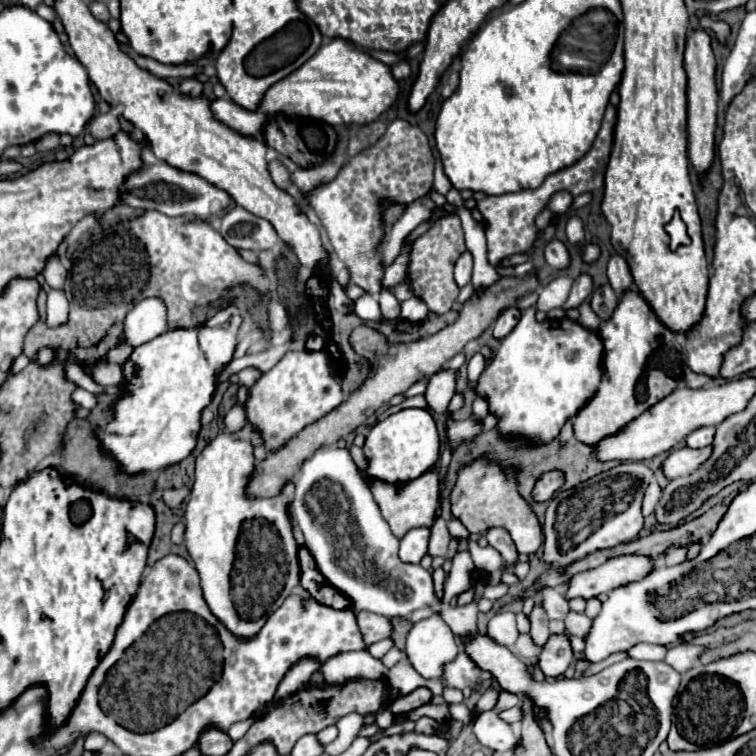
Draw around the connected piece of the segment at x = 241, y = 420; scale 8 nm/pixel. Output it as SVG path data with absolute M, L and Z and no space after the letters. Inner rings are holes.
M233 406L229 412L227 412L227 416L223 418L223 422L225 422L225 430L227 432L241 432L243 430L243 426L245 426L245 422L247 422L247 418L245 418L245 410L243 410L243 406Z

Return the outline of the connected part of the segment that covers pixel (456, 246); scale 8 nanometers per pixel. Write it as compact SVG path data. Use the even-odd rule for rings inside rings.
M449 212L449 216L437 218L433 226L413 242L411 254L409 254L409 266L407 266L409 286L411 290L415 290L415 296L423 298L423 302L431 312L445 314L451 310L451 304L457 300L459 286L453 280L453 266L463 252L465 252L463 228L455 212Z

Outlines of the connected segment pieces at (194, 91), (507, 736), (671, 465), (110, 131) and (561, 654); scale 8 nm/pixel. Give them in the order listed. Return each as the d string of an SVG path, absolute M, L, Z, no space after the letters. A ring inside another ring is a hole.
M189 78L189 80L183 80L183 82L179 84L179 92L185 94L185 96L193 96L193 98L197 98L197 96L201 96L203 86L201 86L201 82L197 82L195 78Z
M485 710L475 716L473 734L483 746L489 746L495 752L513 750L519 740L519 734L507 722L503 722L495 710Z
M689 446L679 448L679 450L671 452L669 458L663 462L663 472L669 480L691 474L709 458L711 452L713 452L713 446L705 446L705 448L697 448L697 450L689 448Z
M107 112L107 114L97 114L89 120L87 130L91 132L91 136L95 140L103 140L103 138L111 138L119 132L119 120L115 114Z
M551 634L539 654L539 668L547 678L559 678L573 664L575 654L567 634Z

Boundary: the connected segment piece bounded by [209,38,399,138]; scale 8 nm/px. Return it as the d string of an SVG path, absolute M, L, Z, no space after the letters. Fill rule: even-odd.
M333 38L323 44L301 68L285 76L281 82L275 82L259 102L257 110L245 110L233 100L215 98L211 100L213 118L229 126L231 130L255 138L263 134L269 118L285 114L287 118L317 118L329 122L335 128L341 126L365 126L385 114L399 96L399 84L391 74L391 66L375 60L365 50L359 50L353 42L345 38Z

